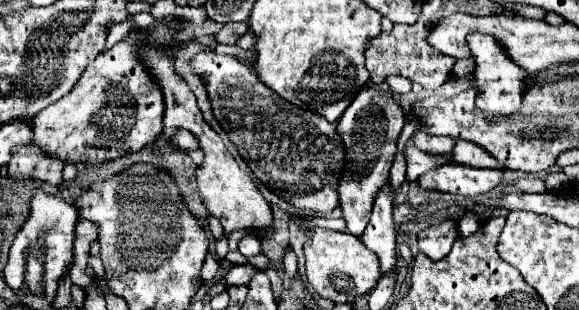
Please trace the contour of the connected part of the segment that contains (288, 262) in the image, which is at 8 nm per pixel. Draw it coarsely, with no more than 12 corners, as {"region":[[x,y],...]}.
{"region":[[294,251],[284,255],[282,269],[290,279],[296,275]]}

